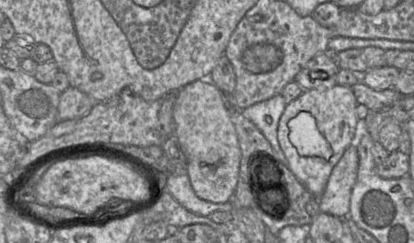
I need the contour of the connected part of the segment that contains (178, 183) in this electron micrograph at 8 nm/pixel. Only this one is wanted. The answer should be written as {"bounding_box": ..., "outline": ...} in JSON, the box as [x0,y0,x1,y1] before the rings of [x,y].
{"bounding_box":[162,173,233,217],"outline":[[[187,173],[167,175],[162,182],[162,189],[166,189],[184,208],[200,216],[208,217],[215,211],[231,212],[233,209],[232,200],[227,203],[212,203],[200,199],[195,194]]]}

